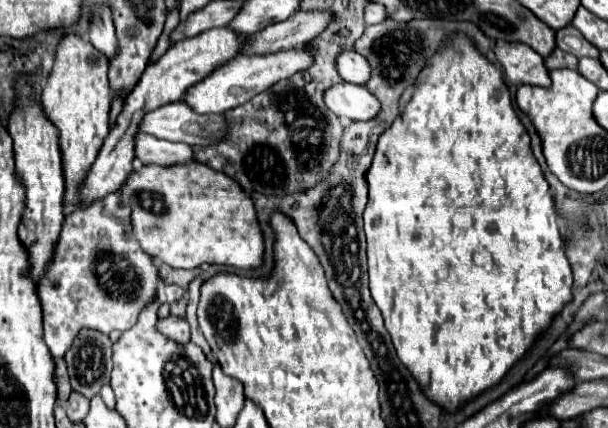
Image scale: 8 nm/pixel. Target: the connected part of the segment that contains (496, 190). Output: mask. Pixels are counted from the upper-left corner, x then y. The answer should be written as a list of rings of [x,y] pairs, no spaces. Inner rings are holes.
[[[455,33],[455,45],[439,49],[439,53],[435,53],[435,57],[431,57],[431,61],[419,71],[419,77],[407,89],[407,93],[401,95],[399,117],[391,123],[389,129],[379,135],[377,151],[367,173],[367,183],[369,203],[363,219],[367,235],[371,295],[383,313],[385,327],[391,333],[399,359],[417,379],[427,397],[431,397],[445,409],[457,409],[463,401],[501,381],[507,369],[531,347],[537,333],[545,331],[553,315],[559,313],[559,309],[567,301],[571,301],[573,283],[571,267],[565,257],[565,243],[557,225],[555,201],[549,193],[549,183],[543,177],[541,165],[533,155],[531,137],[511,105],[511,91],[503,79],[501,69],[487,57],[483,57],[483,53],[479,53],[479,49],[475,49],[475,45],[467,41],[467,37],[459,37],[459,33]]]

